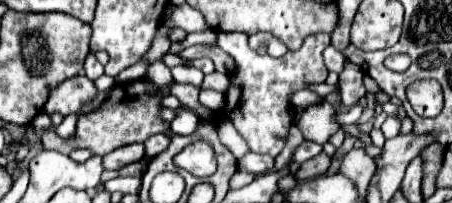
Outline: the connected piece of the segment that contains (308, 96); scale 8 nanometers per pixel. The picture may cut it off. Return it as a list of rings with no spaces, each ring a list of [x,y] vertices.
[[[302,90],[302,92],[292,92],[290,100],[292,100],[292,106],[304,106],[304,108],[308,108],[308,106],[312,106],[312,104],[322,102],[322,98],[320,98],[320,96],[316,96],[316,94],[308,92],[308,90]]]

